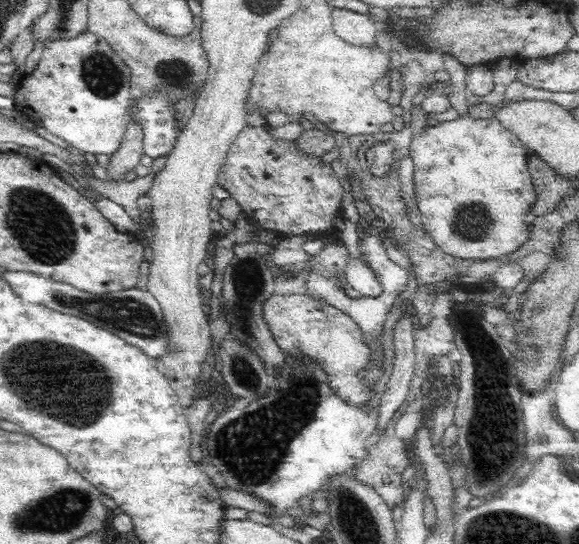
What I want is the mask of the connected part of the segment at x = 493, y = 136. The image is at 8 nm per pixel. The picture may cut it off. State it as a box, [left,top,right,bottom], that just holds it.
[409,115,535,259]

